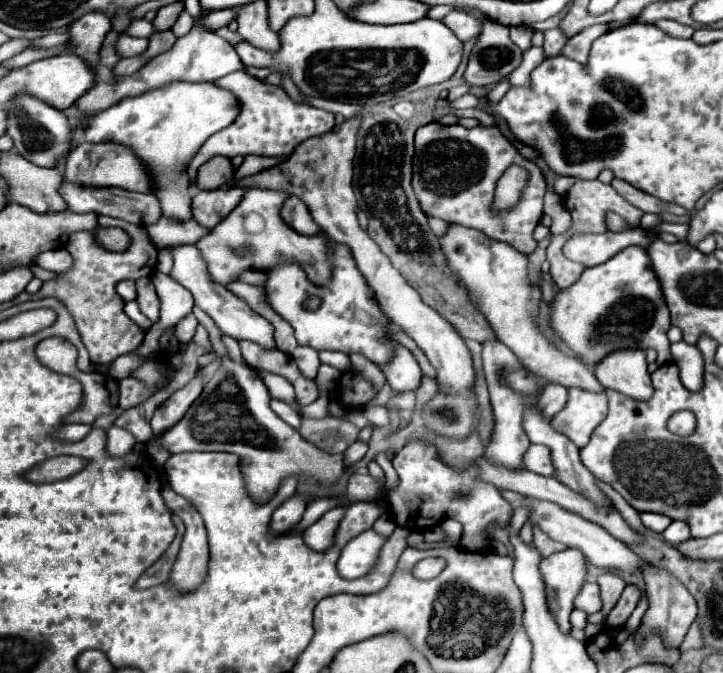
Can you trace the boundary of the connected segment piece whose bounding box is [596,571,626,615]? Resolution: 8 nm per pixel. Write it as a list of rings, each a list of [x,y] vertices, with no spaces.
[[[606,571],[606,573],[598,575],[596,583],[600,585],[600,591],[602,591],[602,601],[604,601],[602,613],[606,613],[606,615],[608,615],[608,613],[612,611],[612,607],[616,605],[618,597],[622,595],[622,591],[624,591],[624,587],[626,587],[626,583],[624,583],[624,579],[622,579],[622,577],[618,577],[618,575],[616,575],[616,573],[612,573],[612,571]]]

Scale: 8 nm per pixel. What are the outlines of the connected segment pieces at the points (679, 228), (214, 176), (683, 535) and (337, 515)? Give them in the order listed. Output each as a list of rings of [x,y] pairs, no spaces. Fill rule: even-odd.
[[[660,223],[658,227],[656,227],[656,231],[658,233],[672,233],[672,235],[676,235],[678,239],[686,239],[686,235],[688,235],[688,225],[686,223]]]
[[[216,155],[198,171],[198,187],[200,189],[218,189],[230,181],[234,175],[234,167],[228,157]]]
[[[672,521],[672,525],[662,533],[664,540],[670,541],[670,543],[684,543],[688,541],[692,535],[690,535],[690,527],[688,523],[684,521]]]
[[[332,509],[328,513],[324,513],[314,525],[310,525],[304,531],[304,541],[306,545],[314,551],[324,551],[334,545],[334,537],[336,537],[336,529],[340,525],[340,521],[344,519],[346,509]]]

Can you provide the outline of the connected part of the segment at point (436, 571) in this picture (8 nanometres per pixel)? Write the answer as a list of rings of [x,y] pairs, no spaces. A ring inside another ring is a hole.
[[[422,559],[420,563],[414,565],[412,569],[412,575],[416,579],[434,579],[442,573],[442,569],[446,567],[446,561],[444,559]]]

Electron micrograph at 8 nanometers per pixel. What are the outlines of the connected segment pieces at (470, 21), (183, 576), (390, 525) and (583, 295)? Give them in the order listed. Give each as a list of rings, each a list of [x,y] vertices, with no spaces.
[[[452,11],[442,21],[456,33],[460,41],[476,41],[482,31],[482,21],[464,11]]]
[[[164,487],[162,497],[172,513],[180,515],[186,525],[186,535],[178,553],[178,559],[172,567],[168,583],[172,583],[180,591],[192,591],[202,585],[208,567],[208,543],[206,543],[206,527],[196,507],[190,505],[188,499],[174,493],[170,487]]]
[[[380,517],[376,523],[374,523],[374,531],[378,531],[380,535],[392,535],[392,531],[396,529],[396,521],[390,519],[390,517]]]
[[[628,247],[626,251],[622,251],[622,255],[614,255],[614,259],[608,259],[606,263],[586,269],[570,289],[558,291],[550,309],[552,309],[552,325],[556,333],[588,365],[596,365],[610,351],[616,349],[650,349],[650,347],[658,351],[658,365],[672,361],[670,341],[666,337],[670,329],[670,313],[662,297],[658,277],[652,269],[650,257],[644,247]]]

